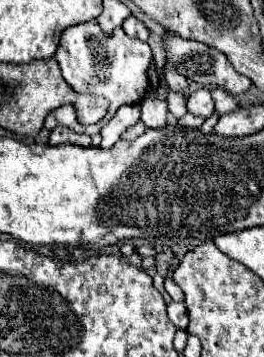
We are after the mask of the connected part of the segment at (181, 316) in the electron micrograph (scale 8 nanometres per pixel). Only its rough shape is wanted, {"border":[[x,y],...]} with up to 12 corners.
{"border":[[169,303],[167,315],[177,329],[185,329],[187,309],[183,303]]}

